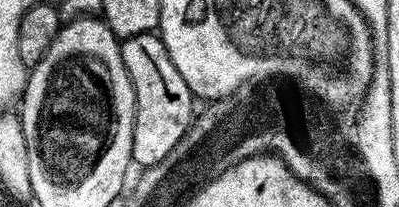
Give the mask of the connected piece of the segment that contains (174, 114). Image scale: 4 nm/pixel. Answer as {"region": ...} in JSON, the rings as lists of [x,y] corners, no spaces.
{"region":[[[159,33],[139,34],[133,38],[125,38],[120,43],[122,64],[132,81],[134,96],[136,97],[136,126],[132,130],[132,160],[138,161],[144,167],[159,166],[164,158],[170,155],[171,150],[183,138],[194,117],[192,102],[194,96],[182,80],[182,72],[174,68],[174,60],[170,60],[170,52],[166,52],[166,44],[161,40]]]}

